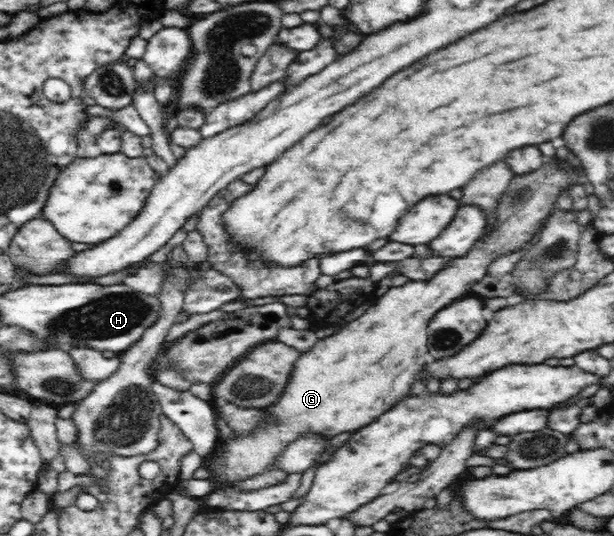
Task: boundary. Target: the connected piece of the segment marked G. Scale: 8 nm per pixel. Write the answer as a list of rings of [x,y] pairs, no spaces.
[[[553,156],[553,159],[543,161],[543,165],[535,171],[526,174],[515,174],[509,179],[509,185],[497,199],[491,216],[495,218],[492,228],[483,231],[483,235],[475,241],[473,247],[463,257],[451,259],[451,263],[437,271],[437,275],[429,281],[409,281],[401,287],[391,287],[379,301],[365,311],[361,317],[345,323],[338,332],[318,340],[313,347],[297,359],[295,369],[291,373],[287,389],[280,395],[274,404],[268,407],[272,415],[269,425],[259,428],[253,435],[235,437],[227,441],[223,447],[215,451],[209,461],[209,467],[219,485],[233,485],[247,477],[265,473],[274,469],[276,458],[286,449],[286,446],[303,435],[315,432],[325,438],[333,438],[340,433],[355,432],[359,428],[374,422],[383,412],[389,411],[397,402],[400,402],[409,393],[411,385],[417,381],[417,376],[423,372],[428,359],[429,319],[439,307],[447,307],[447,303],[455,303],[455,299],[463,299],[469,295],[471,285],[487,275],[489,264],[503,255],[520,250],[533,239],[537,229],[541,229],[549,215],[555,210],[557,198],[561,192],[567,192],[571,186],[582,184],[586,177],[581,168],[575,168],[563,157]]]

